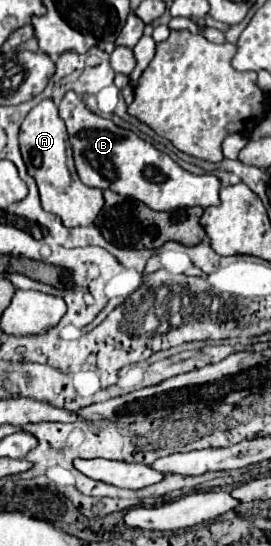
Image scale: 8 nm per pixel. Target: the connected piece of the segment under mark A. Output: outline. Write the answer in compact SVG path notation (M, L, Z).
M43 99L29 111L19 131L19 147L27 173L37 181L41 207L57 215L65 227L91 225L103 207L103 191L91 189L81 183L73 165L65 123L51 99Z

